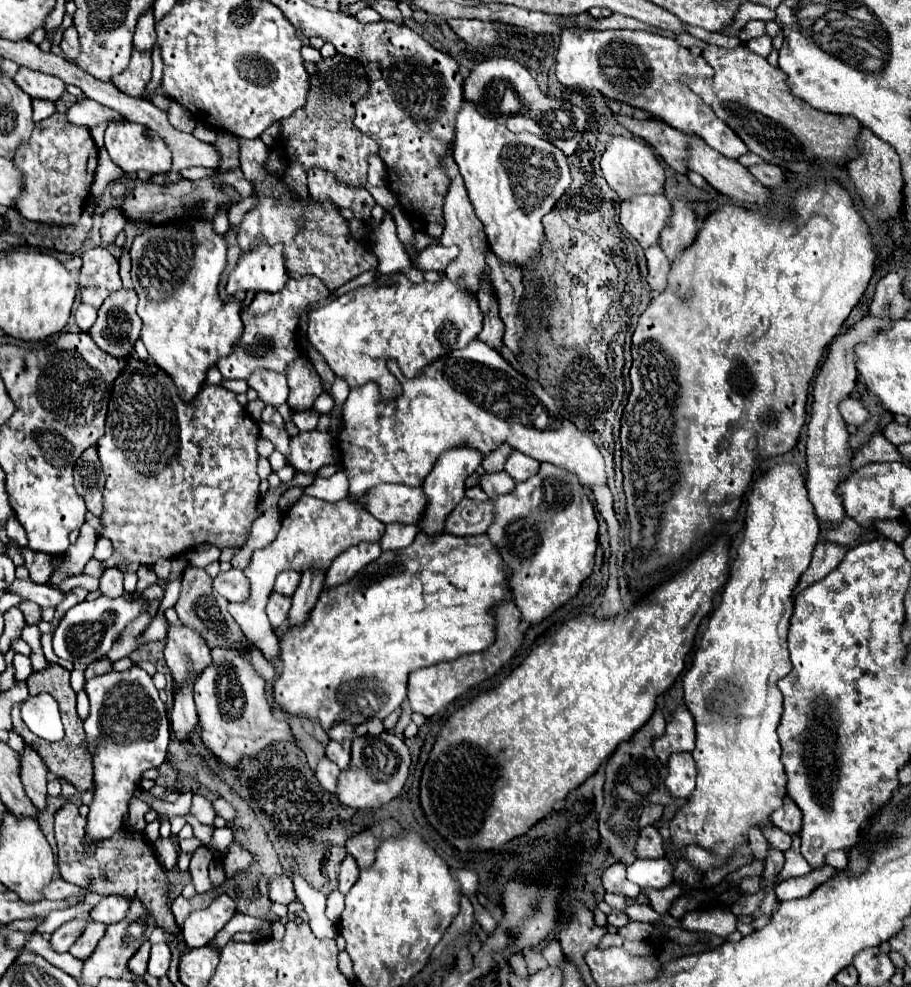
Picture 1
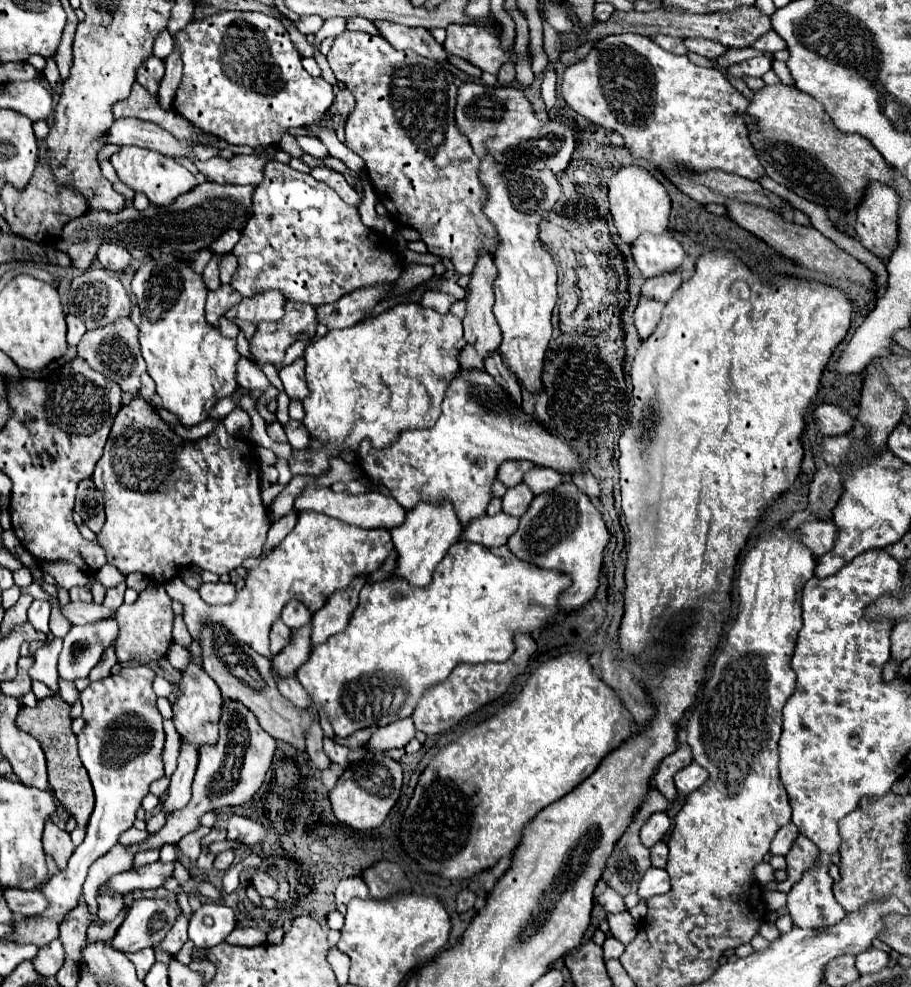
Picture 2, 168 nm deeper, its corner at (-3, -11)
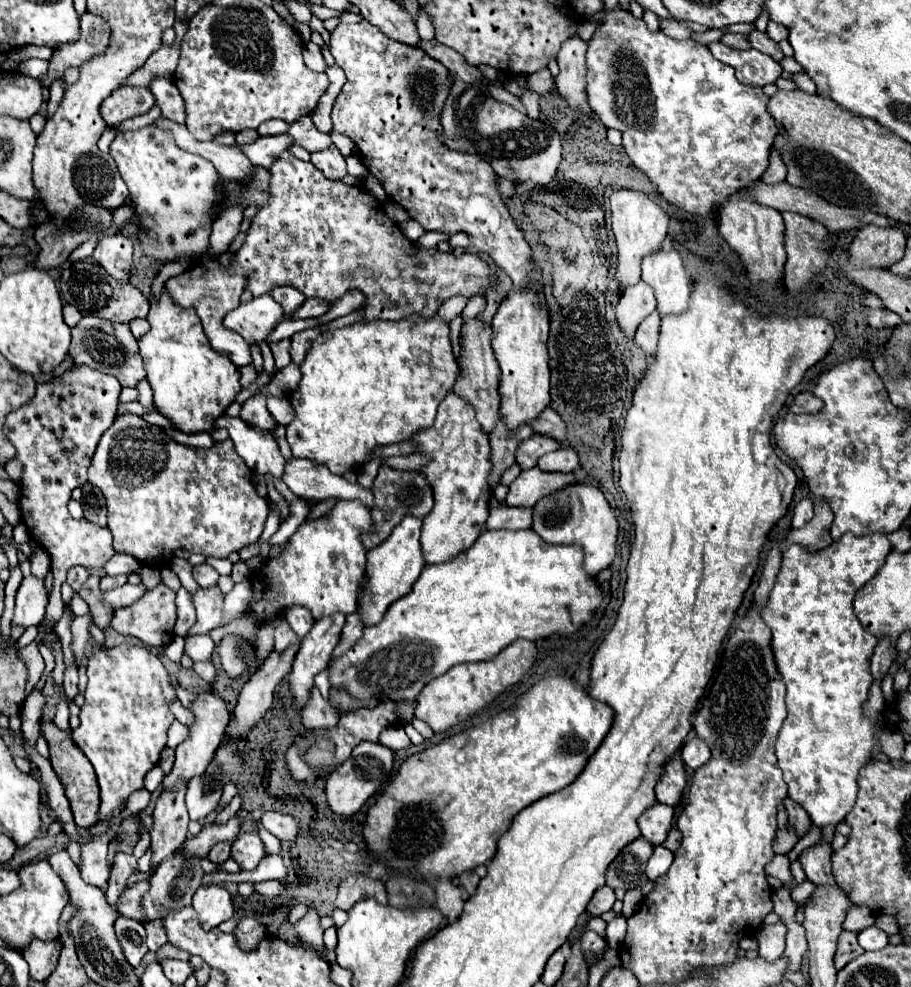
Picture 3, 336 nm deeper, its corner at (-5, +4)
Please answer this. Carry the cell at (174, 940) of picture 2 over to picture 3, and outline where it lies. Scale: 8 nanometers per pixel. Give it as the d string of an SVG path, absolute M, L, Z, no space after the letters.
M150 920L150 922L146 922L146 924L144 924L144 928L146 928L146 936L148 936L148 950L150 950L150 952L156 952L162 944L166 944L166 942L168 942L166 932L164 932L164 928L162 928L160 920Z

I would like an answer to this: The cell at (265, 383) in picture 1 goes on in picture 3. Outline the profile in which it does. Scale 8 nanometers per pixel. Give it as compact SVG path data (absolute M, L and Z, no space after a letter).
M210 258L200 260L198 264L190 266L188 270L184 270L182 274L168 278L164 288L168 292L168 296L174 300L174 304L182 306L182 308L194 308L202 326L204 326L204 334L210 340L210 346L220 352L226 354L236 366L246 366L250 364L252 356L250 356L250 346L244 342L242 336L238 336L236 332L224 328L223 319L232 312L232 308L240 306L240 294L244 290L244 280L240 280L240 276L228 276L224 272L220 272L218 264Z

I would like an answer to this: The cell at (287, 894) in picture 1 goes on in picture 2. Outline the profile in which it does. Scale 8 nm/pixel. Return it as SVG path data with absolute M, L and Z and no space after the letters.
M256 871L250 877L250 883L262 897L274 897L276 891L278 891L278 881L272 879L266 871Z

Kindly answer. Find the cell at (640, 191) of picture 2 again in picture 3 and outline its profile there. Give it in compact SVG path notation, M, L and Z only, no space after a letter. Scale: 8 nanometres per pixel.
M620 190L610 196L612 210L612 232L618 246L618 262L616 262L616 280L618 280L618 296L624 294L626 288L640 282L640 262L644 256L654 254L662 248L662 240L668 230L666 212L652 202L646 194L634 190Z

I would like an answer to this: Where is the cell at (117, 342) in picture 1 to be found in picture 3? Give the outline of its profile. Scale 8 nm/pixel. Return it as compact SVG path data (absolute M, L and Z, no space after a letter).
M84 316L72 328L72 342L68 348L68 356L72 358L74 364L82 364L118 378L122 386L136 388L138 382L144 380L146 376L142 356L138 352L138 342L132 336L128 324L108 324L108 320L100 320L96 316L88 316L88 318Z

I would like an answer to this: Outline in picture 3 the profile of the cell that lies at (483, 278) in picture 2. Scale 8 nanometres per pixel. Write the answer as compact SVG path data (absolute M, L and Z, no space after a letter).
M470 320L462 326L462 344L460 344L460 376L454 384L454 392L466 400L474 410L476 410L476 420L480 424L480 428L490 434L498 422L498 392L496 392L496 384L498 384L498 374L500 368L492 356L492 348L490 348L490 334L492 330L486 328L480 320Z

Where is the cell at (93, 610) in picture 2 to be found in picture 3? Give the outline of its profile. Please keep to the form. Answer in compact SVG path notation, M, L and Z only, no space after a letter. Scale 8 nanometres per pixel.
M124 584L112 592L104 592L104 600L112 606L112 608L122 608L122 606L128 606L136 600L140 600L142 596L146 594L146 586L140 584L140 586L132 586L132 584Z

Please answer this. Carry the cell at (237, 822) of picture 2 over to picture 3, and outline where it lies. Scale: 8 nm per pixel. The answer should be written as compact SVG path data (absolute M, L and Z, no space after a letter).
M264 812L262 824L266 826L268 832L272 832L278 840L294 842L300 834L300 824L294 816L280 814L280 812Z

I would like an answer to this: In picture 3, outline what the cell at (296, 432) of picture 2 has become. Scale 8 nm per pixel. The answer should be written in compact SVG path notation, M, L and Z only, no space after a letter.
M266 396L266 408L270 412L270 416L276 420L276 424L290 424L292 422L292 406L288 404L286 398L276 398L276 396Z

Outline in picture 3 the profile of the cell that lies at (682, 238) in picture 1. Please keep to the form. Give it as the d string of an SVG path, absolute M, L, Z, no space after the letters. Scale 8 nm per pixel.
M640 282L636 286L632 286L628 292L624 292L624 296L620 298L618 306L616 306L616 322L620 326L620 330L624 332L624 336L628 340L634 338L638 326L642 324L642 320L652 314L656 310L656 300L652 296L652 288L648 288L648 284Z

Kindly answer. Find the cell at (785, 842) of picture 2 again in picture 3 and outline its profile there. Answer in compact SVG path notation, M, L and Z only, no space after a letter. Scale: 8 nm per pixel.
M790 798L784 800L784 806L786 806L786 812L788 812L788 824L796 830L798 836L804 836L804 832L808 832L808 828L810 828L808 812Z

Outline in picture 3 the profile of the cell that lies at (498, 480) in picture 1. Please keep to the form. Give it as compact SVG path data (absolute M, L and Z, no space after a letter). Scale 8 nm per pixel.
M538 468L522 470L522 474L510 484L510 492L506 496L508 506L534 506L540 498L576 484L574 472L542 472Z

